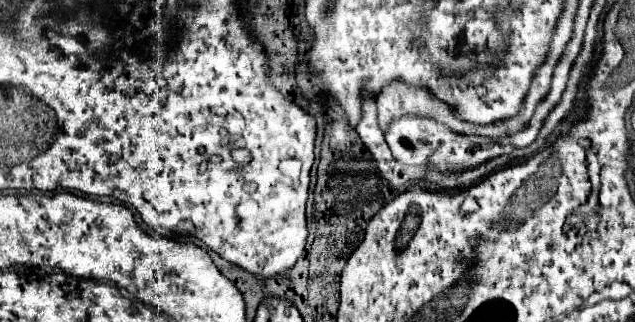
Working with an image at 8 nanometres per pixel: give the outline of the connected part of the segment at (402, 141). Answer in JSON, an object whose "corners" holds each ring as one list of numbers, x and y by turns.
{"corners":[[402,115,394,119,386,131,386,143,390,145,392,155,406,165,422,165,430,161,440,171,454,171,454,173,460,171,462,167,474,167,486,159,510,153,516,147,516,143,510,143,510,135,500,139,480,137,480,135,460,135,454,133,444,123,420,115]]}

